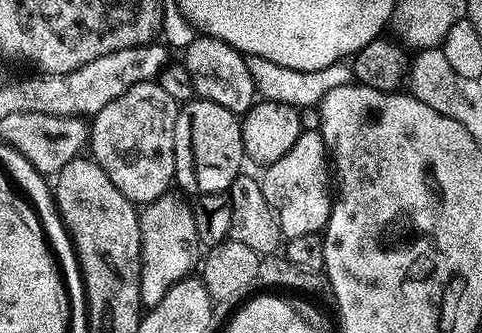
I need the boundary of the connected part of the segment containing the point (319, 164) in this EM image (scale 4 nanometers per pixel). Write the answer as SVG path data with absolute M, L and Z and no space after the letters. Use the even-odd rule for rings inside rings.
M301 130L298 141L290 145L283 157L278 157L278 161L267 164L263 168L264 175L259 176L262 185L262 193L266 193L266 201L270 201L270 209L278 217L280 234L285 240L300 241L303 235L319 236L323 232L325 225L328 224L328 215L332 211L333 192L328 191L328 175L330 179L330 156L324 140L320 138L319 130Z

